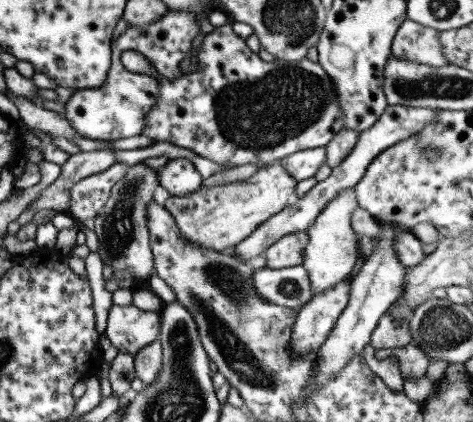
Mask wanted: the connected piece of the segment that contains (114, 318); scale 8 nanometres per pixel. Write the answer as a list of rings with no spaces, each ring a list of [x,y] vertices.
[[[113,304],[109,310],[104,336],[120,353],[136,356],[142,347],[158,339],[161,329],[160,312]]]

